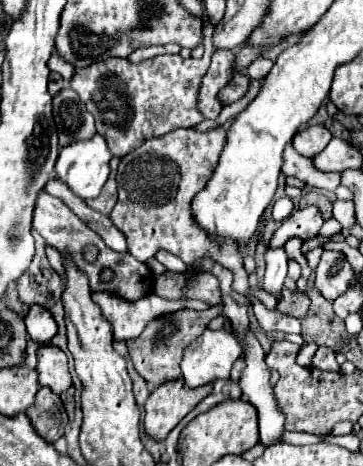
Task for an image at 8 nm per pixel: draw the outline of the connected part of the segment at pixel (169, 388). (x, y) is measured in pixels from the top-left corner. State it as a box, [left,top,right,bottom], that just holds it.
[145,379,213,441]

